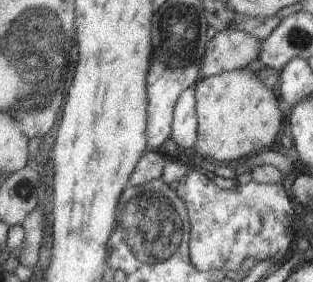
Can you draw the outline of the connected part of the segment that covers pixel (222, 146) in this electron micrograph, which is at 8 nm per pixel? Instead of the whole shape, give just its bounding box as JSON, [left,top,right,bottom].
[196,67,283,162]

